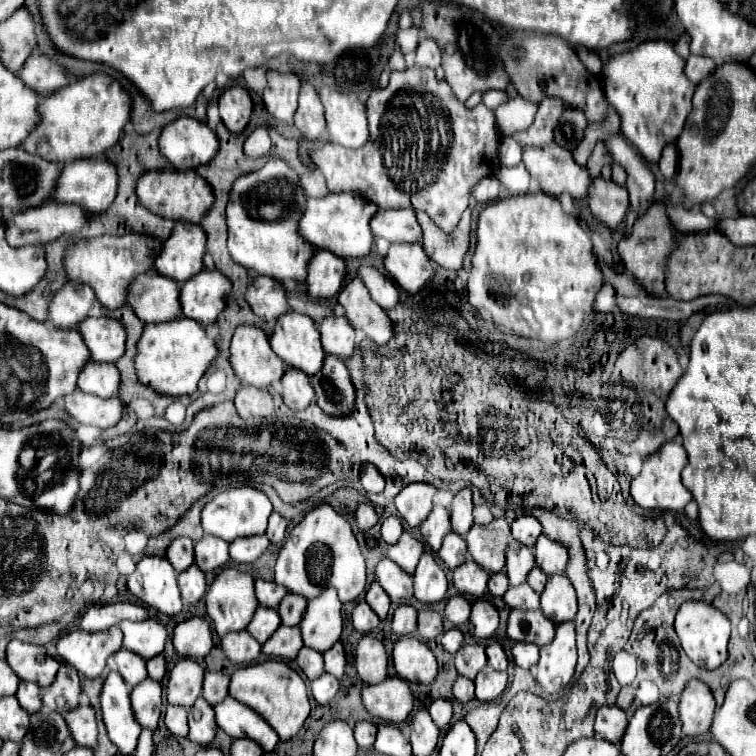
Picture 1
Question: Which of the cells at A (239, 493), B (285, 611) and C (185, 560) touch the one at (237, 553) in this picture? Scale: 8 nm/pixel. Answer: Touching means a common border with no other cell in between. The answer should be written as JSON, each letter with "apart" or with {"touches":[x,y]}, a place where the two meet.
{"A":{"touches":[247,536]},"B":"apart","C":"apart"}

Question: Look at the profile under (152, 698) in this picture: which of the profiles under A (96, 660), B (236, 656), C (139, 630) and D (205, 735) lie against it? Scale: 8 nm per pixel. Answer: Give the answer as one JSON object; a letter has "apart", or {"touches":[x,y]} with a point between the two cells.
{"A":"apart","B":"apart","C":"apart","D":"apart"}

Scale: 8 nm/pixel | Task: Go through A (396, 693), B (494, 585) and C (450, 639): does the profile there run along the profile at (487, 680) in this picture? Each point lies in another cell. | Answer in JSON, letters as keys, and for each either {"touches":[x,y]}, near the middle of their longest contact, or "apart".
{"A":"apart","B":"apart","C":"apart"}

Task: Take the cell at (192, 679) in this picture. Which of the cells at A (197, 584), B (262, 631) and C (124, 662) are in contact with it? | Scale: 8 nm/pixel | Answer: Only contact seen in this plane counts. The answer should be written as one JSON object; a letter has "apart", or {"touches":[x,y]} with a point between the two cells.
{"A":"apart","B":"apart","C":"apart"}

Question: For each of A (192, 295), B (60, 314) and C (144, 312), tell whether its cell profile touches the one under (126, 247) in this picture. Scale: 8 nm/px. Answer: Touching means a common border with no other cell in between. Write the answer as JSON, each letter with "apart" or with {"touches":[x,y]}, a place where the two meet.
{"A":"apart","B":{"touches":[85,284]},"C":{"touches":[131,281]}}

